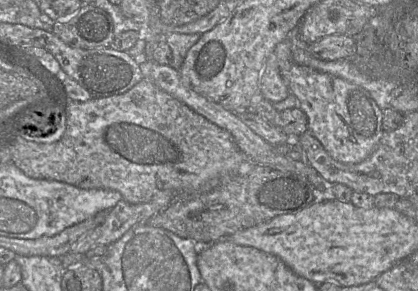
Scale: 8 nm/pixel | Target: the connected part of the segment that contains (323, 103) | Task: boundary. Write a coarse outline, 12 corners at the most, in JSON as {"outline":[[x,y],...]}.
{"outline":[[280,62],[308,131],[355,164],[383,135],[382,110],[359,85]]}

